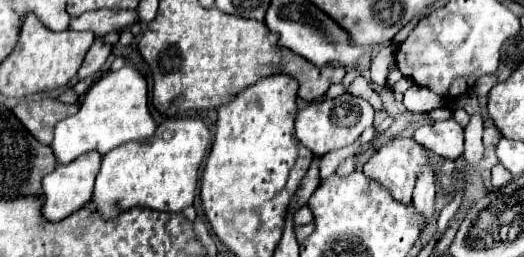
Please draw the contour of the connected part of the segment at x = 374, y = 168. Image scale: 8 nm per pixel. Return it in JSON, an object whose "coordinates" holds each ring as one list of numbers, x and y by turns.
{"coordinates":[[394,139,386,145,382,145,374,155,372,159,364,165,364,175,374,179,376,183,380,183,384,189,388,189,392,193,392,197,400,203,412,203,412,193,414,193,414,187,416,187,416,177,418,177,418,171,424,169,424,165,434,165,430,155,428,155,428,149,424,149,420,143,416,143,414,139]]}

